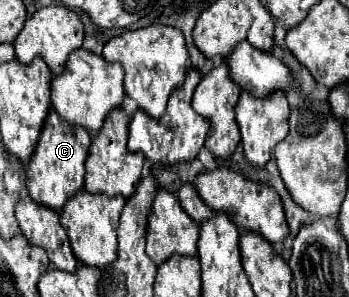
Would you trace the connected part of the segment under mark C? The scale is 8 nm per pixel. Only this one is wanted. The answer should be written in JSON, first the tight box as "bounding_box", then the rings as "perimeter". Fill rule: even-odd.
{"bounding_box":[27,108,91,210],"perimeter":[[[53,108],[45,120],[39,144],[35,154],[27,166],[27,190],[37,204],[47,208],[59,210],[75,192],[83,190],[83,176],[85,176],[85,160],[91,146],[91,136],[87,130],[67,124]]]}

